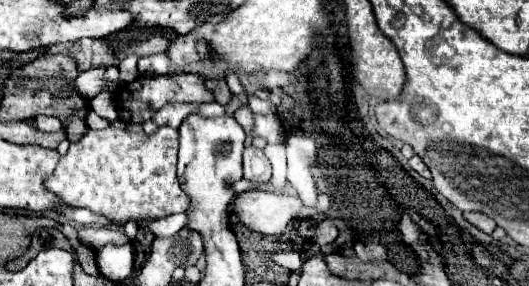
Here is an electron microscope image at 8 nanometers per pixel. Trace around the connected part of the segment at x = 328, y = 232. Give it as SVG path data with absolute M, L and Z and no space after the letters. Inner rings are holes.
M322 221L315 231L313 237L316 244L319 246L332 243L338 237L338 227L332 221Z

